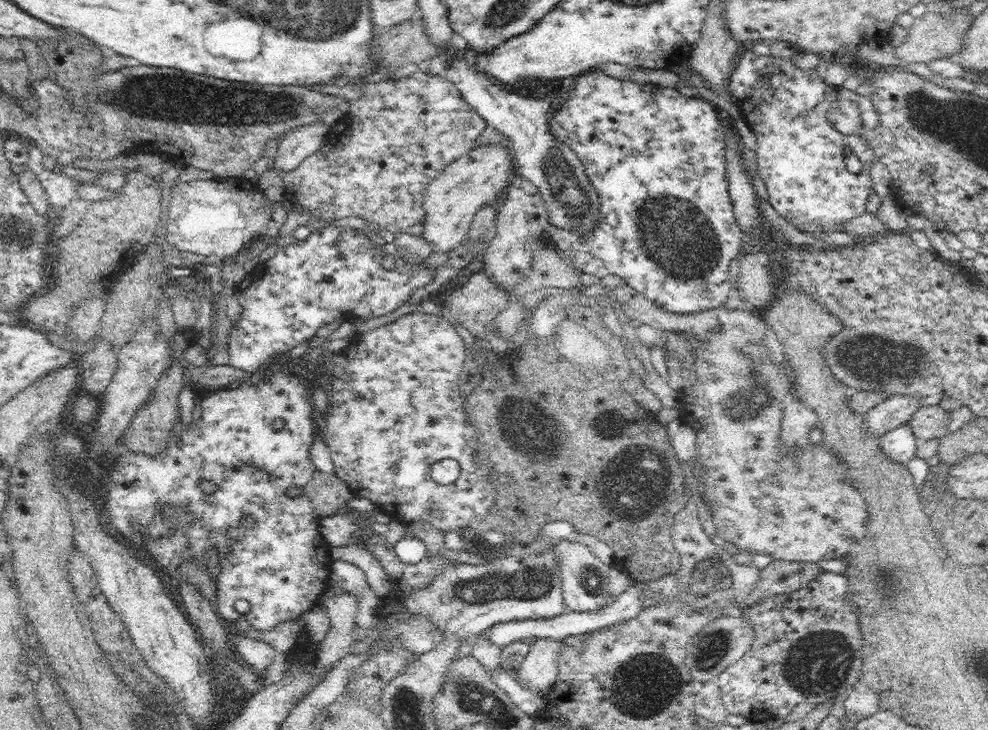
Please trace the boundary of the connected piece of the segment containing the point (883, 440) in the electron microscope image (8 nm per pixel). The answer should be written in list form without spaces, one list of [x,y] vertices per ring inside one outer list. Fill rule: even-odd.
[[[904,423],[885,432],[880,438],[880,447],[892,461],[906,464],[915,456],[916,440],[910,423]]]

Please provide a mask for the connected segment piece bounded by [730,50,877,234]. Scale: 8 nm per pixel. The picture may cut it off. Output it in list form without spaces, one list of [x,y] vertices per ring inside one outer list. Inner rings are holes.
[[[747,50],[742,55],[740,61],[738,62],[738,66],[736,66],[736,70],[734,70],[731,74],[730,95],[732,95],[732,98],[735,100],[735,105],[739,108],[742,115],[741,119],[746,122],[757,139],[756,144],[758,145],[758,149],[755,152],[757,153],[758,172],[762,182],[764,182],[766,186],[769,203],[772,207],[774,207],[774,209],[776,209],[776,211],[778,211],[778,214],[781,217],[784,217],[788,223],[795,226],[795,228],[800,230],[800,232],[809,232],[809,234],[824,234],[824,232],[842,230],[842,224],[848,223],[853,218],[857,218],[866,212],[866,200],[868,200],[870,190],[873,190],[872,179],[870,179],[870,169],[872,162],[877,160],[877,158],[869,145],[868,138],[858,138],[857,142],[854,142],[854,144],[846,144],[846,142],[844,142],[844,140],[846,140],[846,136],[838,132],[838,130],[834,130],[832,125],[827,121],[828,118],[826,117],[826,114],[828,114],[828,110],[830,110],[830,106],[832,106],[833,102],[837,100],[840,94],[842,94],[842,90],[844,90],[843,87],[825,84],[825,80],[818,77],[815,68],[802,69],[799,68],[791,58],[784,59],[774,57],[773,55],[761,56],[751,50]],[[845,148],[848,148],[848,150],[851,150],[854,155],[858,156],[858,160],[862,163],[860,172],[855,174],[854,172],[850,172],[850,170],[848,170],[848,166],[844,163]]]

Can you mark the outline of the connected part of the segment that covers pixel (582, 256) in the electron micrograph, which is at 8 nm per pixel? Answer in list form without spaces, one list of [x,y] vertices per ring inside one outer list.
[[[591,70],[588,73],[580,75],[576,86],[572,88],[570,96],[562,108],[549,118],[551,133],[556,139],[568,144],[571,150],[574,150],[576,156],[586,169],[586,175],[590,177],[594,190],[598,191],[600,197],[600,215],[599,224],[594,230],[586,232],[586,236],[581,239],[577,233],[558,229],[550,226],[547,231],[547,237],[552,245],[563,251],[575,265],[576,269],[582,270],[584,274],[597,276],[602,279],[608,274],[620,276],[630,288],[646,294],[652,300],[658,300],[664,309],[678,314],[692,314],[706,309],[716,309],[723,306],[727,298],[734,293],[732,278],[728,273],[730,262],[740,259],[743,254],[742,244],[744,244],[744,231],[740,229],[735,218],[732,199],[728,194],[728,179],[726,179],[726,150],[727,150],[727,130],[723,126],[715,105],[708,103],[700,96],[688,98],[678,92],[677,88],[662,88],[653,83],[640,85],[633,80],[622,81],[618,78],[610,78],[599,70]]]

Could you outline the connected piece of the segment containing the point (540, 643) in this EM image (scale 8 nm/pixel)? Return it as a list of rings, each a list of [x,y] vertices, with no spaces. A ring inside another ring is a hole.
[[[544,637],[537,639],[520,666],[518,683],[525,689],[538,690],[550,686],[558,678],[560,648],[566,646],[561,639]],[[537,684],[542,684],[538,686]]]

